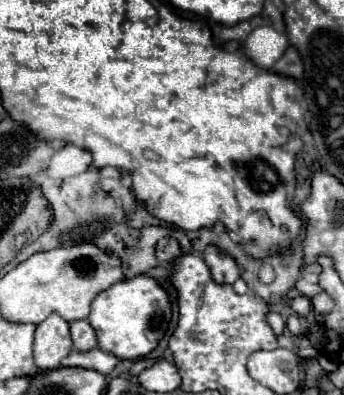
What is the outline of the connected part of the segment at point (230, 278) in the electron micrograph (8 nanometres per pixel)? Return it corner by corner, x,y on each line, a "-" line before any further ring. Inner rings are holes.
208,246
202,252
202,258
208,264
208,268
212,272
212,278
218,284
234,284
240,278
236,262
230,256
226,256
226,254
220,254
214,246

